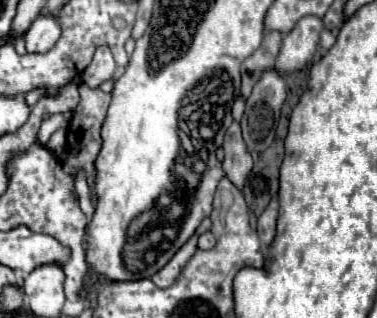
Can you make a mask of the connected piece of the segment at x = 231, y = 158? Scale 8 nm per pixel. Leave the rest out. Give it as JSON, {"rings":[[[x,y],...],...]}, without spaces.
{"rings":[[[233,122],[229,126],[225,142],[223,142],[223,152],[225,152],[225,158],[223,158],[225,176],[239,190],[243,190],[243,184],[245,184],[245,180],[247,180],[251,168],[253,168],[253,160],[251,160],[251,154],[247,152],[247,148],[243,144],[239,122]]]}

